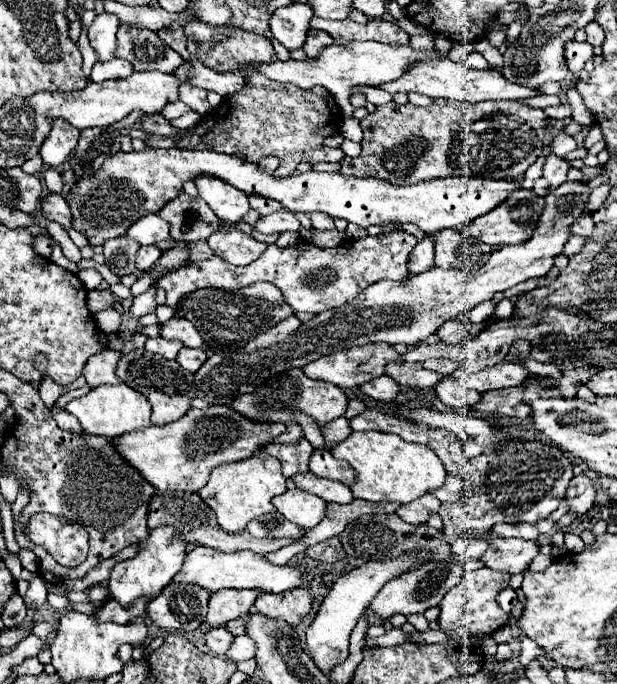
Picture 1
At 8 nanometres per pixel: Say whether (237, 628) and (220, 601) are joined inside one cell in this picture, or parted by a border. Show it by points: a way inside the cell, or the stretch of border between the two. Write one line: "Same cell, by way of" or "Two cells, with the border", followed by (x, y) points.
Two cells, with the border (225, 627), (227, 625), (227, 622), (230, 622), (231, 620), (236, 620), (237, 618), (240, 618), (241, 616), (247, 614), (247, 612), (253, 610)

